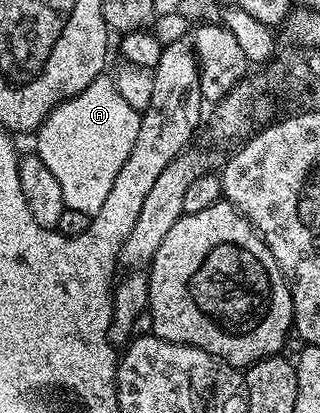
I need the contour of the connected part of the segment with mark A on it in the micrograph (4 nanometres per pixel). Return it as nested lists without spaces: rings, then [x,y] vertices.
[[[102,75],[73,97],[67,97],[59,105],[55,105],[48,118],[35,130],[36,137],[35,156],[50,167],[54,179],[58,179],[58,187],[62,187],[62,199],[66,209],[82,211],[89,215],[95,215],[106,203],[106,195],[110,195],[110,187],[114,187],[114,179],[118,179],[118,171],[122,171],[122,163],[130,156],[130,150],[134,147],[134,139],[138,139],[138,127],[140,126],[140,113],[122,95],[118,95],[118,87],[113,83],[111,76]]]

